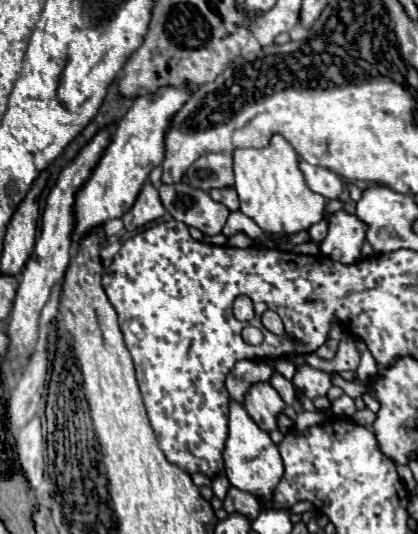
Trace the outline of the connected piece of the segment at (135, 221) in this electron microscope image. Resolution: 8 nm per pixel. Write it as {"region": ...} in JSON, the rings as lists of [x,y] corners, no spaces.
{"region":[[[146,183],[136,199],[136,203],[132,205],[132,209],[122,217],[124,221],[124,227],[128,231],[136,231],[140,229],[142,225],[150,223],[150,221],[156,221],[164,215],[164,207],[160,203],[160,195],[158,195],[158,189],[152,185],[152,183]]]}

